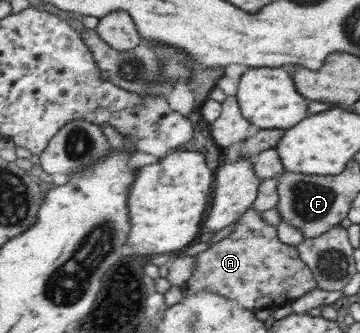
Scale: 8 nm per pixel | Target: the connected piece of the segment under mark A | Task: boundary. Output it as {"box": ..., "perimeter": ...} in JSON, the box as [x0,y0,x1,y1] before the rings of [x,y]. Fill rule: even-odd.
{"box":[182,209,316,311],"perimeter":[[[248,209],[227,237],[196,255],[195,273],[182,288],[182,298],[191,298],[207,287],[213,294],[228,297],[249,311],[275,310],[316,287],[313,274],[297,255],[296,247],[281,244],[275,227]]]}

